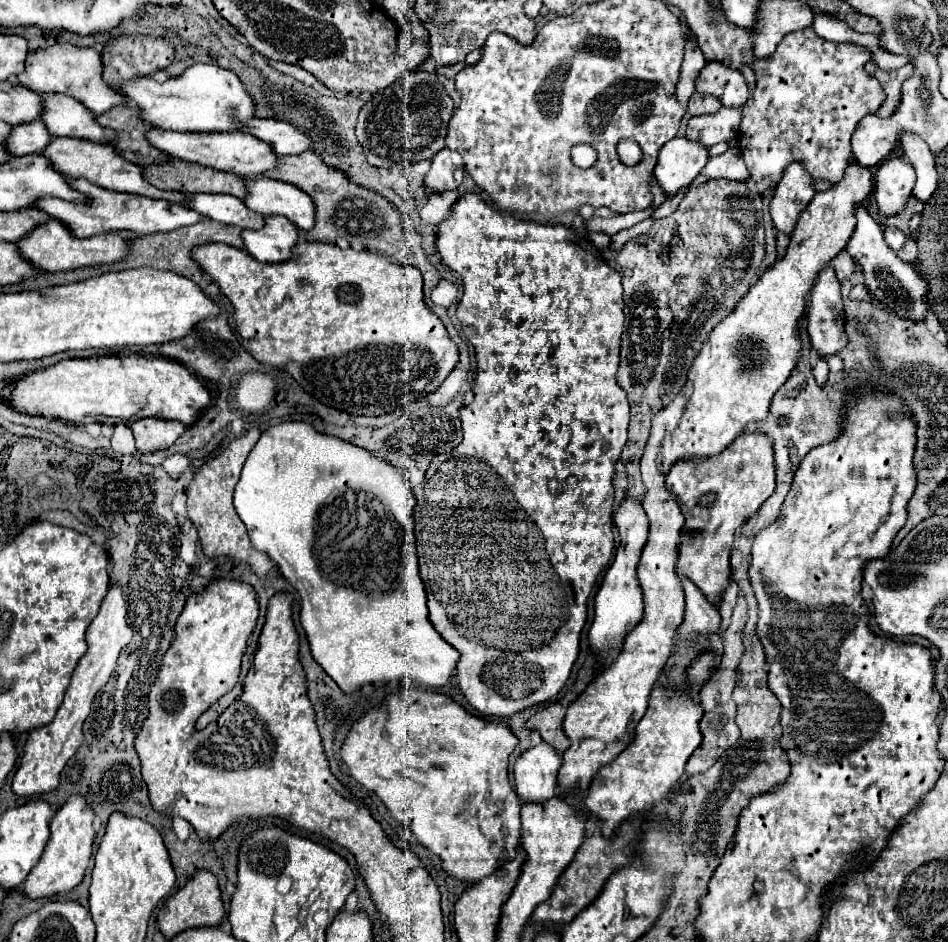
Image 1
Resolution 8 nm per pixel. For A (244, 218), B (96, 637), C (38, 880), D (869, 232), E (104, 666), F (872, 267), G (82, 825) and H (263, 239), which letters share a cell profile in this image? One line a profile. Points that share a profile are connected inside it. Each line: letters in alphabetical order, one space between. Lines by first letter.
A
B E
C G
D F
H

